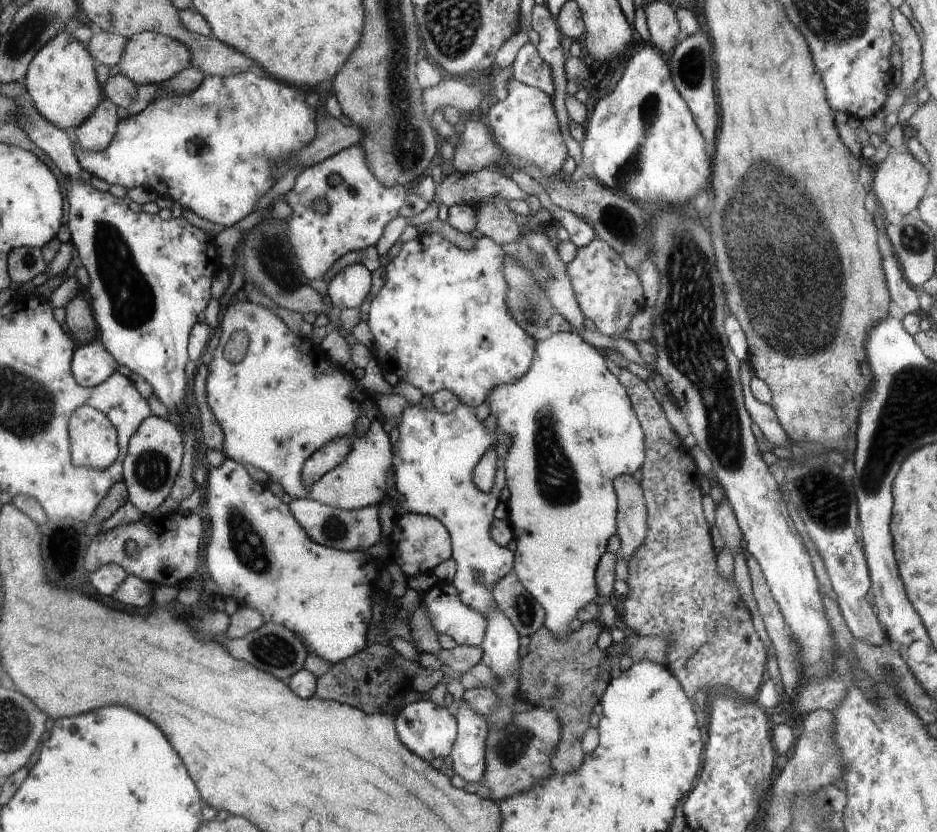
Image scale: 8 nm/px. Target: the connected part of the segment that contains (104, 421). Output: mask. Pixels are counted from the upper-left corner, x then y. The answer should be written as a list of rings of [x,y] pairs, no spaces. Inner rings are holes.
[[[84,405],[71,411],[69,437],[74,466],[106,470],[118,458],[115,426],[94,407]]]

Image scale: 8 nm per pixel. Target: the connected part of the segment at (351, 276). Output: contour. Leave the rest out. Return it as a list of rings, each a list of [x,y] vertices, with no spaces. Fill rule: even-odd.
[[[362,263],[342,268],[327,286],[327,293],[333,306],[340,310],[360,309],[371,292],[372,273]]]

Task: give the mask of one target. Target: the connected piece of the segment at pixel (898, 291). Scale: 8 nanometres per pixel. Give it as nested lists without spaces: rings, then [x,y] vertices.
[[[877,230],[877,232],[882,270],[884,270],[891,301],[896,306],[900,306],[906,315],[915,313],[920,309],[920,296],[916,294],[914,287],[904,278],[898,257],[885,230]]]

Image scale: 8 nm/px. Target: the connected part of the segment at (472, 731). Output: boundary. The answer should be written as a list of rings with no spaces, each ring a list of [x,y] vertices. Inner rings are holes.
[[[466,701],[458,703],[456,740],[451,750],[450,765],[466,782],[476,783],[484,778],[489,724],[486,717],[474,712]]]

